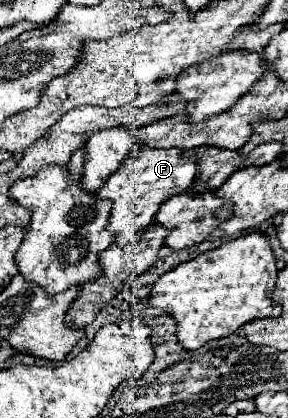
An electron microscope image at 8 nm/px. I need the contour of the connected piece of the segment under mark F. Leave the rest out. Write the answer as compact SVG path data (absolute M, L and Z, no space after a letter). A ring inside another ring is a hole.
M143 146L137 154L137 162L121 162L121 166L107 178L107 182L95 192L99 198L113 200L109 230L117 234L117 244L137 242L141 232L153 222L161 202L177 192L191 188L197 174L197 158L185 156L179 148L149 148Z

